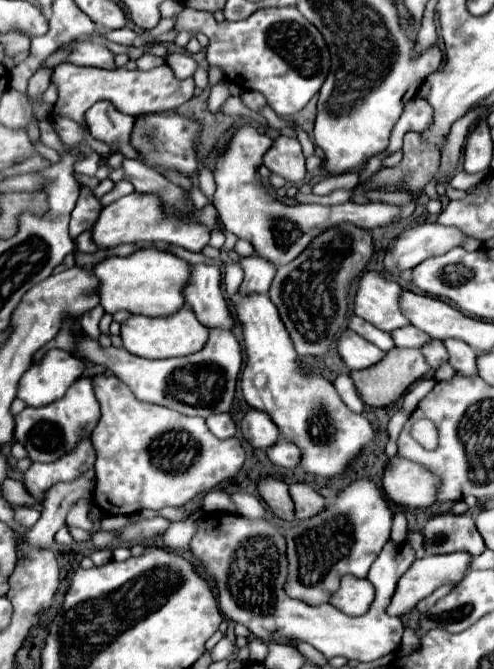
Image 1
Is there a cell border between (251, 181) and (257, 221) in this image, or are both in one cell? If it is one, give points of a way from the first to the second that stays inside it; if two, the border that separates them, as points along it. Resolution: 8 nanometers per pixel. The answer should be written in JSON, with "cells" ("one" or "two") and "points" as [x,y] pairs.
{"cells":"one","points":[[251,201]]}

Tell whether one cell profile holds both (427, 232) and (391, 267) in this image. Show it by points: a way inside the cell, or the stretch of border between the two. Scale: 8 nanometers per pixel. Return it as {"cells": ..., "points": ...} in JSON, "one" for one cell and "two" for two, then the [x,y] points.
{"cells":"one","points":[[396,254]]}

